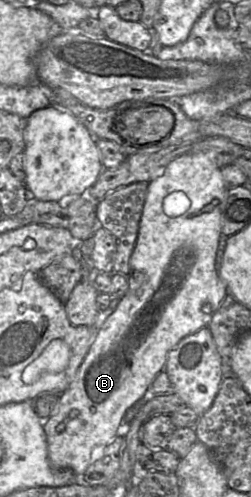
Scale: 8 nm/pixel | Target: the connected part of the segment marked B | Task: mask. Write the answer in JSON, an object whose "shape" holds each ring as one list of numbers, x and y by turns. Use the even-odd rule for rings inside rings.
{"shape":[[190,152,183,154,171,161,164,171,148,184,148,191,139,223,139,231,134,250,130,258,129,288,125,296,120,300,114,312,105,320,100,320,94,336,94,341,89,348,75,378,67,389,60,394,55,413,43,421,48,446,48,458,53,467,57,469,71,470,80,478,95,460,100,450,121,433,124,428,125,412,137,403,142,403,149,396,149,388,154,378,164,370,168,353,186,336,199,331,209,325,214,313,219,309,228,289,220,278,216,269,216,254,219,239,221,237,221,208,226,201,227,188,222,178,221,169,204,153]]}

